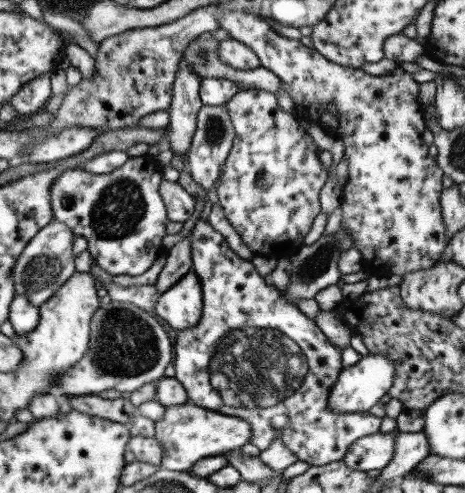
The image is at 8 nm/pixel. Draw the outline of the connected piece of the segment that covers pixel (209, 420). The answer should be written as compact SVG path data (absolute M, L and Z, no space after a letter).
M192 402L166 406L164 417L155 422L155 427L154 438L160 443L163 452L161 466L176 472L189 472L197 460L207 456L236 451L250 443L253 435L253 428L246 419L202 408Z

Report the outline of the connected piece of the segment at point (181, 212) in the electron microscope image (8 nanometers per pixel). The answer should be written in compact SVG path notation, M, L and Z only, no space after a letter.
M162 178L159 193L170 221L184 223L194 214L195 197L190 195L178 182Z

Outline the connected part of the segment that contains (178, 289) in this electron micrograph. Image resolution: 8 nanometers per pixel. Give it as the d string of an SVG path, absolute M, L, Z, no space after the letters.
M193 269L172 288L159 295L152 313L166 320L177 332L190 329L200 322L203 313L203 290Z

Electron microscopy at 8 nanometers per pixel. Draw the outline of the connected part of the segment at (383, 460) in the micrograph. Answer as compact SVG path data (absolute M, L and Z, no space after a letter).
M377 432L355 440L347 448L344 464L362 472L383 469L392 460L396 433Z

